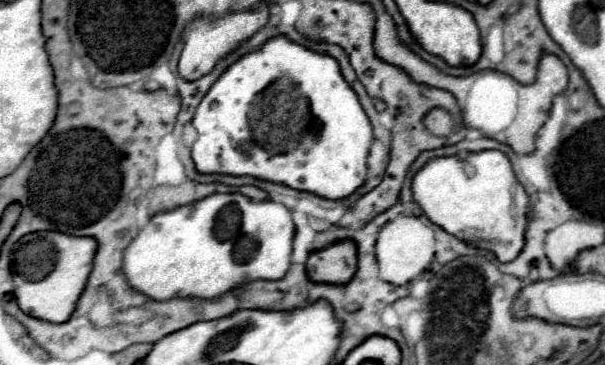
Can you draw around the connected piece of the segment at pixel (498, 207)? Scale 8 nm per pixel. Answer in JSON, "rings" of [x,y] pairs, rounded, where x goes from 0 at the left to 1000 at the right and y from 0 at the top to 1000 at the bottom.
{"rings":[[[828,411],[772,416],[769,433],[712,433],[683,482],[679,526],[706,597],[759,658],[808,679],[828,718],[845,718],[855,707],[855,690],[861,690],[874,592],[874,537],[851,488],[838,422]]]}

